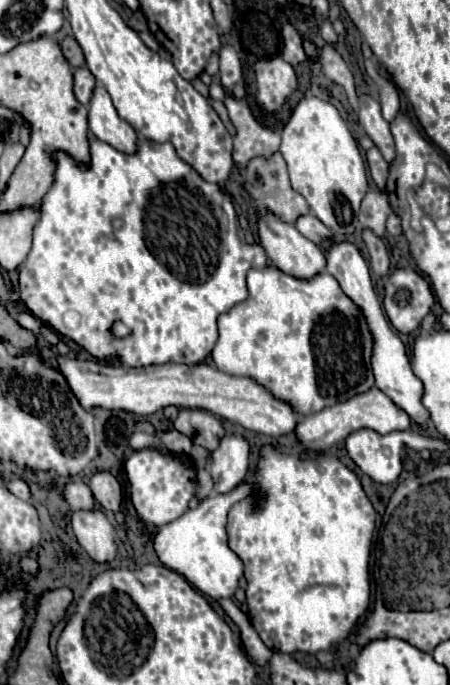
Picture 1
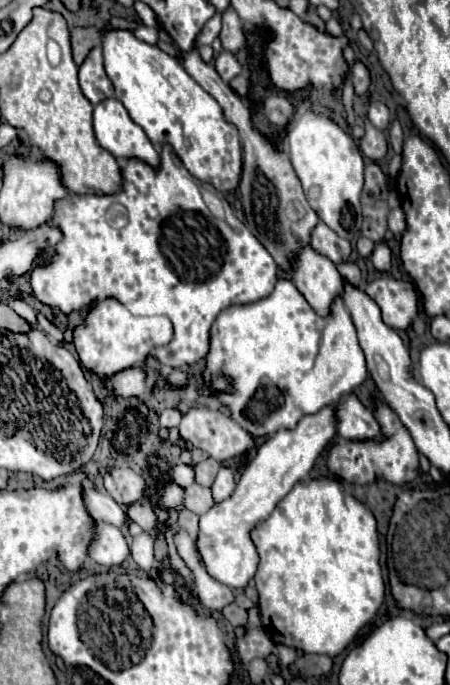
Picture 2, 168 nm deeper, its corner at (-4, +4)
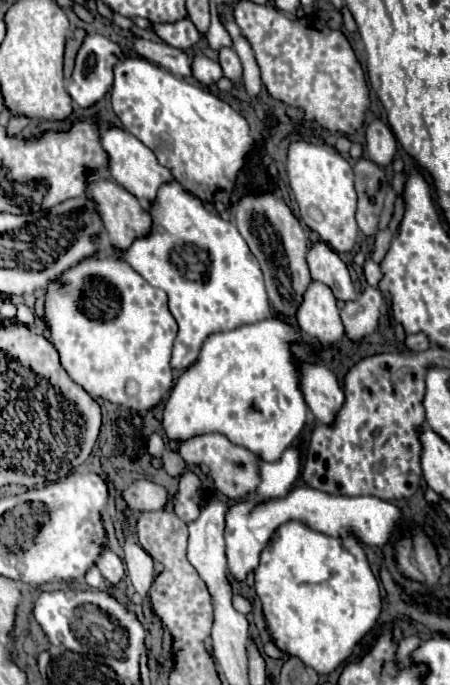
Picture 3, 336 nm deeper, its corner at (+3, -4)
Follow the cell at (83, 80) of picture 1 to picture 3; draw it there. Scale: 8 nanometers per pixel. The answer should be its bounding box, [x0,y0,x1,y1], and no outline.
[68,34,120,108]

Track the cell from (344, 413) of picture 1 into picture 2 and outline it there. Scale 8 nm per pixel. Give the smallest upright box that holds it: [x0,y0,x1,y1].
[195,406,337,588]

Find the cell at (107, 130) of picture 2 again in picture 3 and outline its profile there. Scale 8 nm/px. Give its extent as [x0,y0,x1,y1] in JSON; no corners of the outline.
[102,128,172,202]

